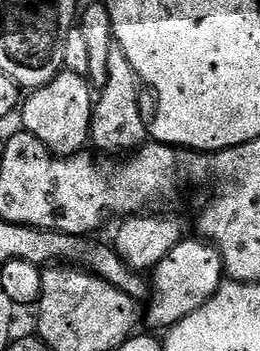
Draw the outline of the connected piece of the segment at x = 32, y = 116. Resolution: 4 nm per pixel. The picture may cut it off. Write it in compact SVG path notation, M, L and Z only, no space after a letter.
M60 72L47 85L33 90L20 106L21 128L49 147L56 157L73 157L87 148L90 139L92 86L87 78Z

